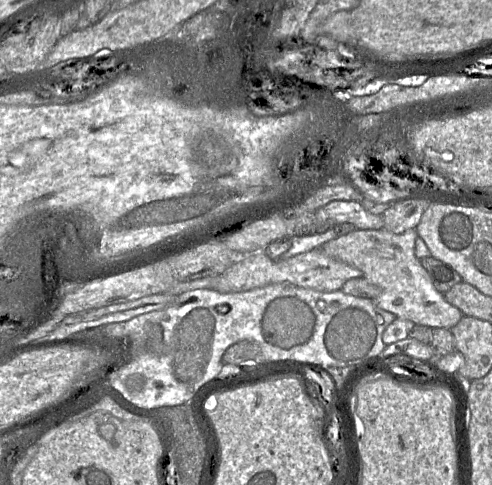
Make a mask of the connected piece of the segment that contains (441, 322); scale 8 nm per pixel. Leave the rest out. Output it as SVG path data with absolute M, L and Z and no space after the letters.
M383 228L379 230L356 229L326 242L320 248L328 256L361 270L364 278L380 287L380 295L373 300L381 309L393 313L397 318L410 320L417 325L451 329L464 315L457 307L447 302L444 294L435 288L430 275L421 264L421 259L416 257L415 241L417 238L416 228L408 229L401 234L394 234Z

